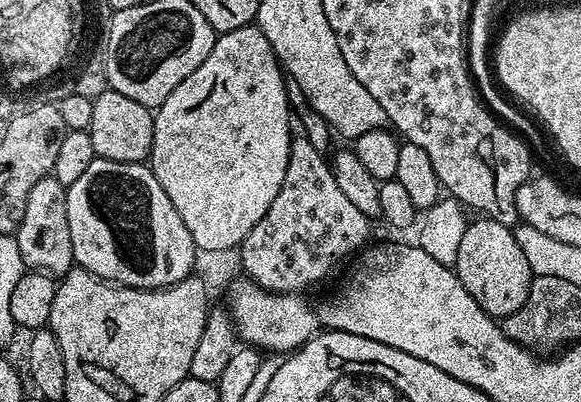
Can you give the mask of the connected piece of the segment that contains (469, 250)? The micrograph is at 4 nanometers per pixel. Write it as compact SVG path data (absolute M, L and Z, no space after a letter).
M478 217L467 224L453 270L476 303L497 319L510 316L524 305L533 279L513 228L489 217Z

